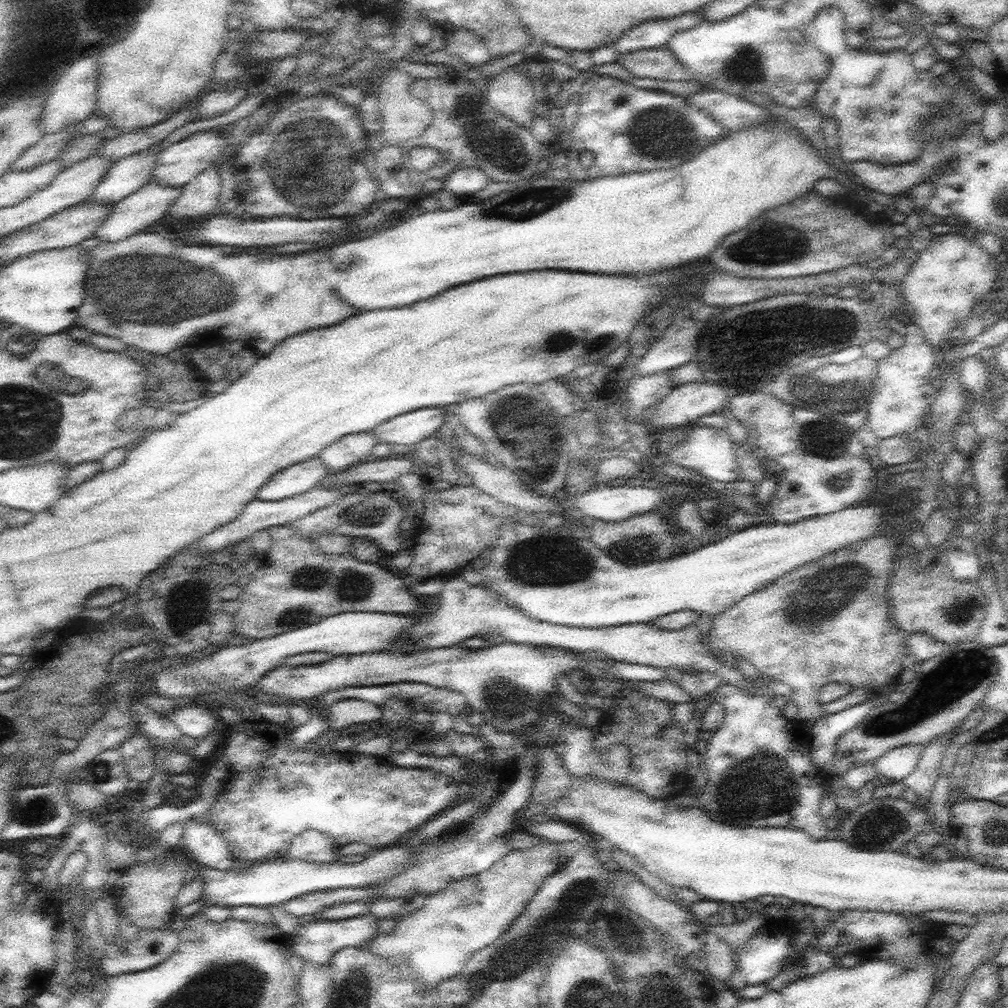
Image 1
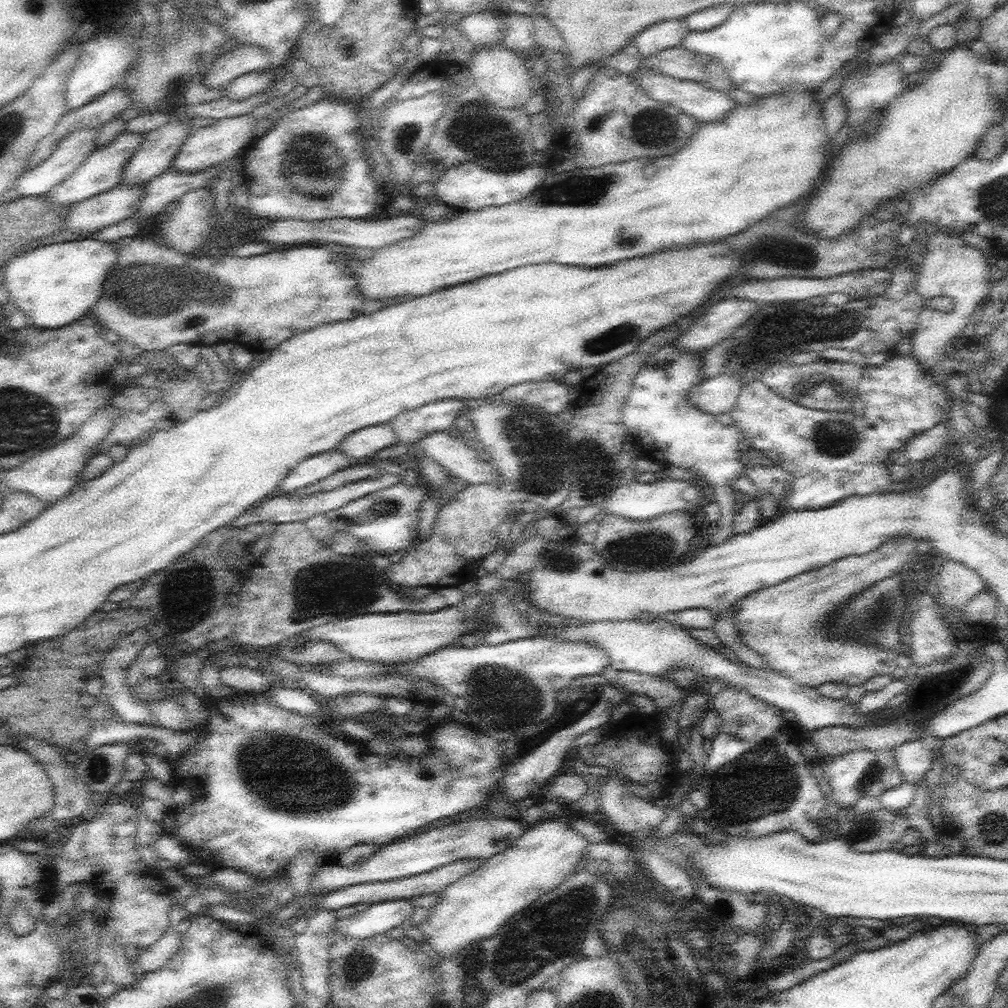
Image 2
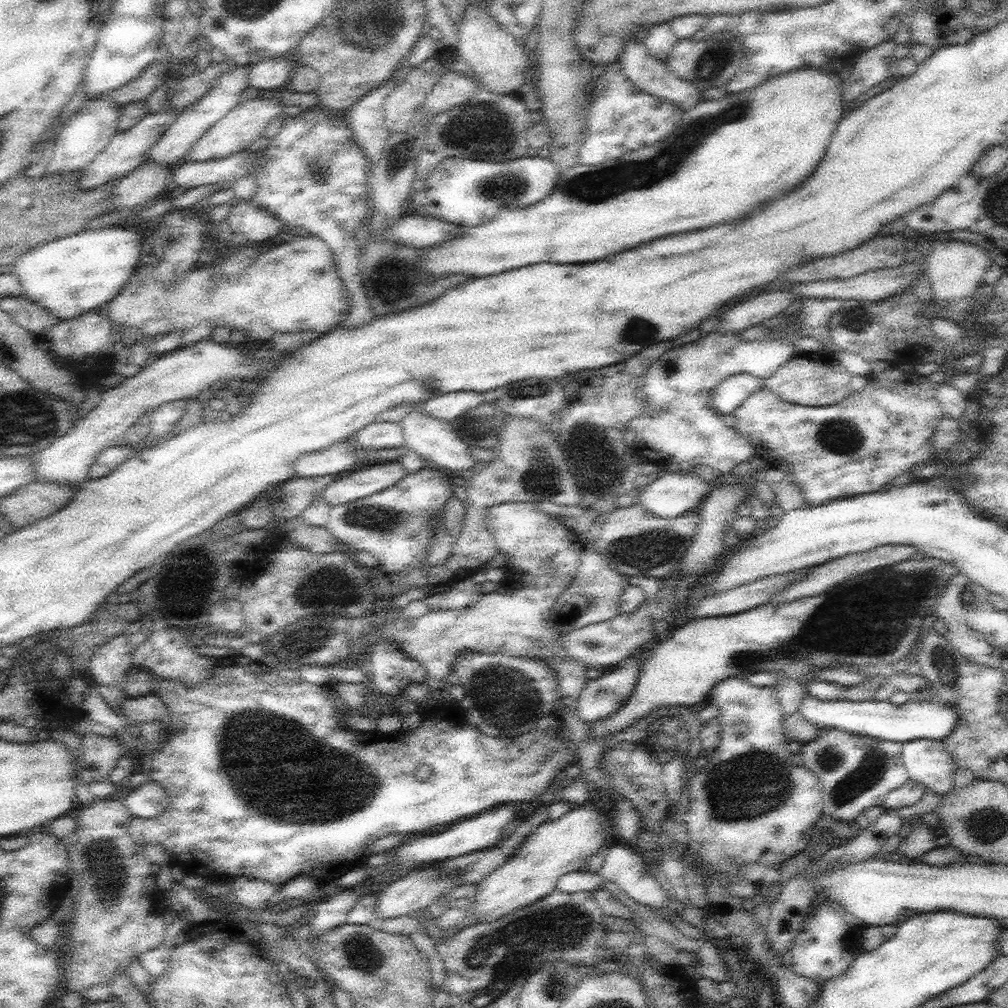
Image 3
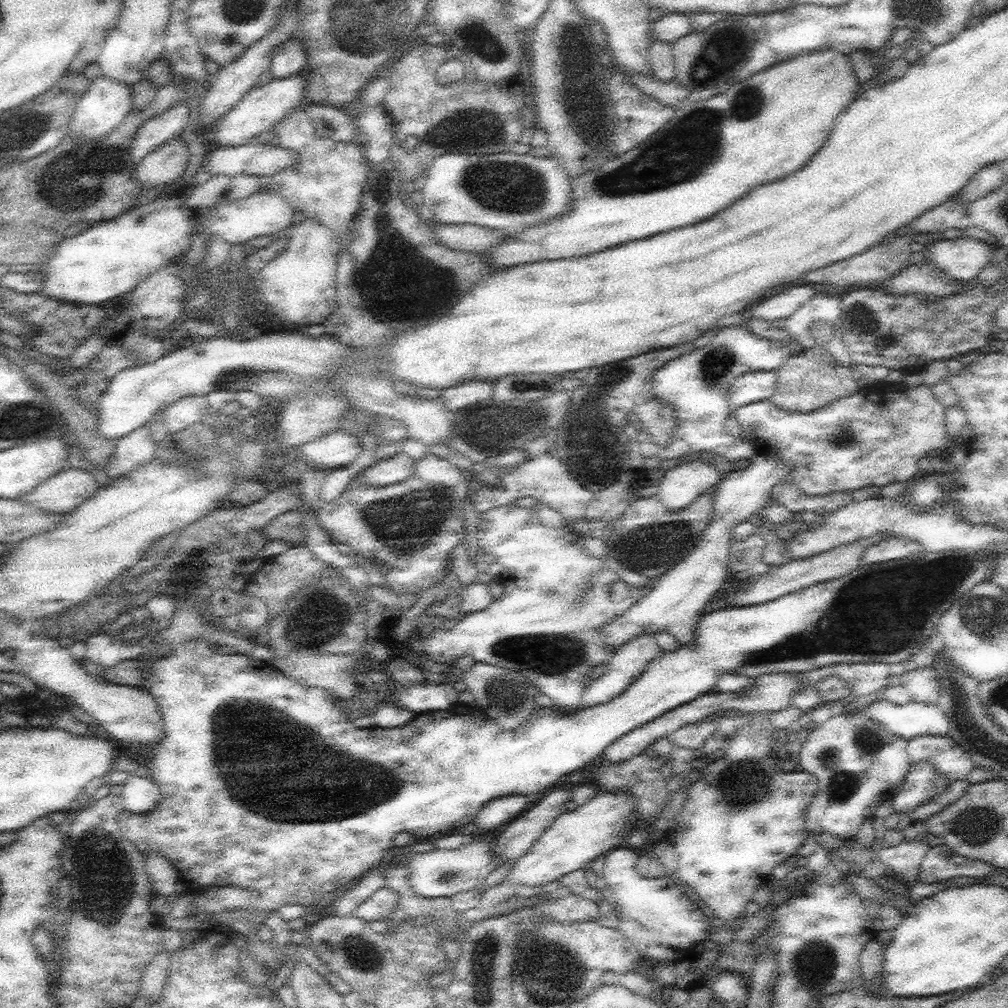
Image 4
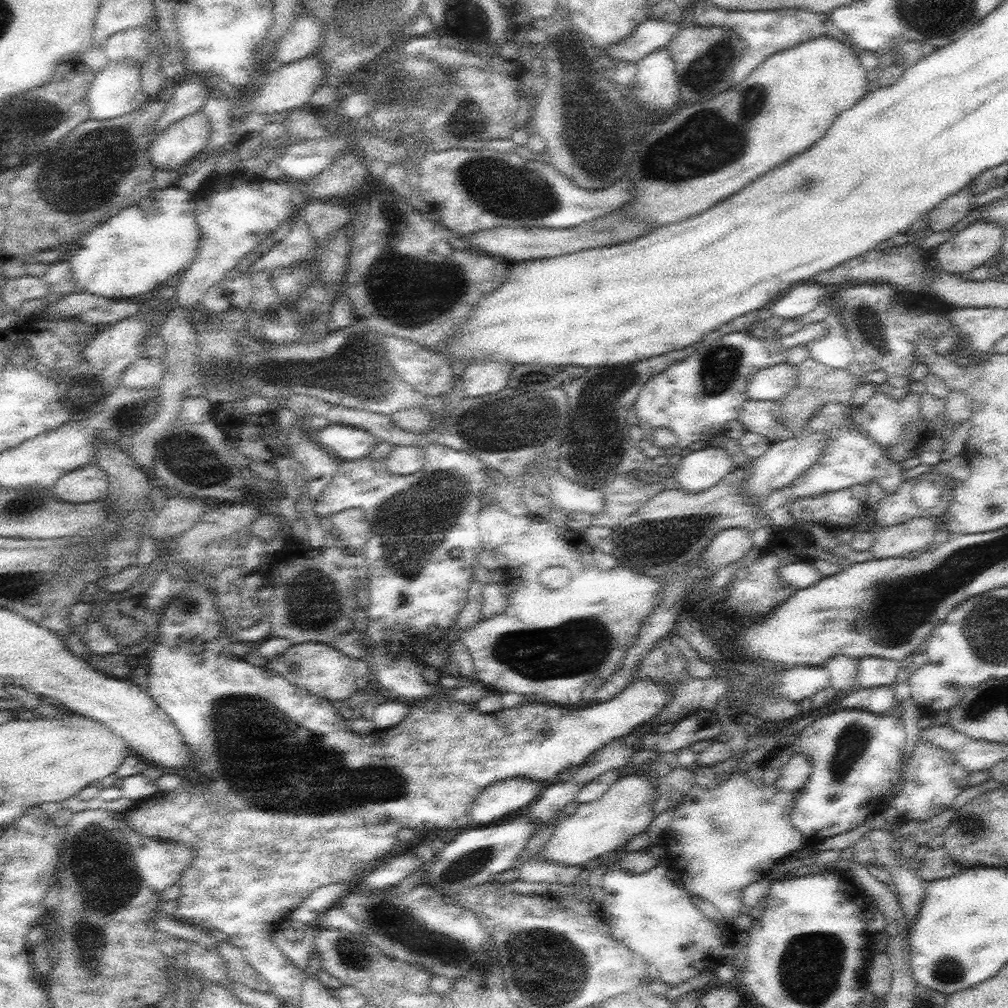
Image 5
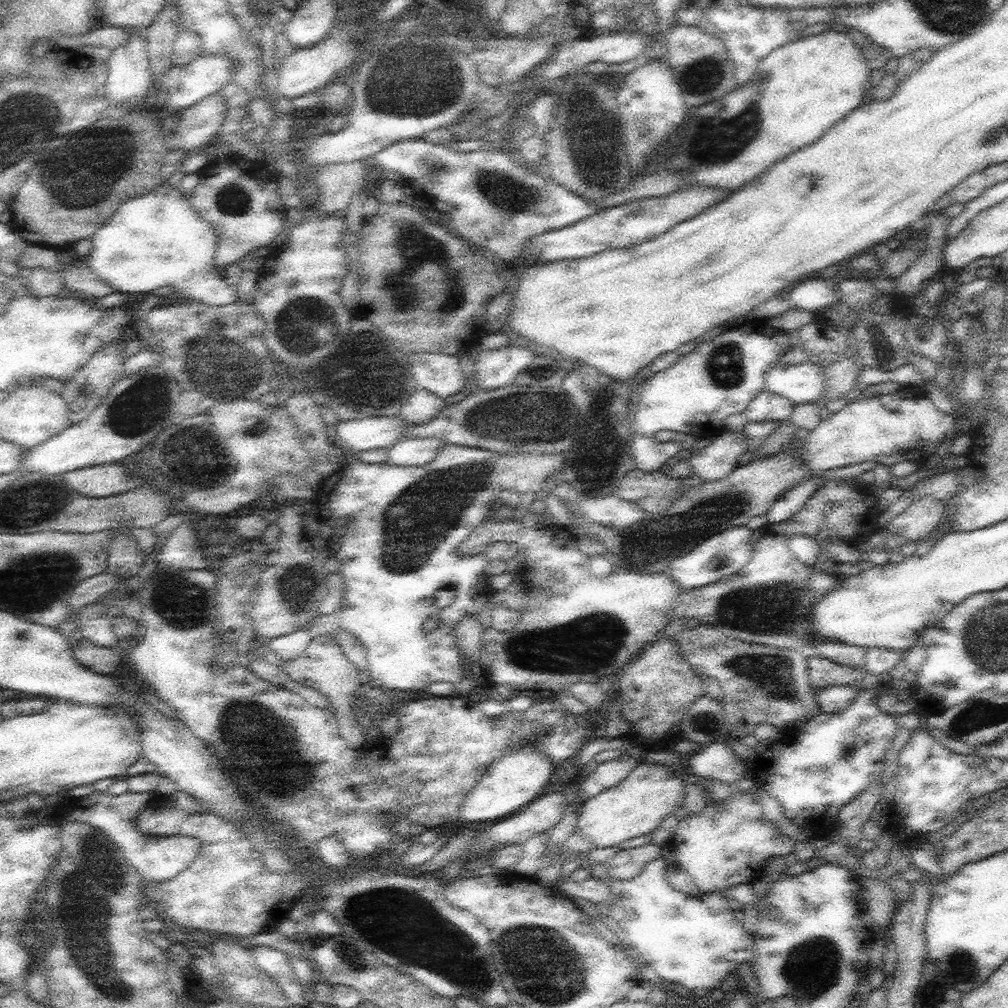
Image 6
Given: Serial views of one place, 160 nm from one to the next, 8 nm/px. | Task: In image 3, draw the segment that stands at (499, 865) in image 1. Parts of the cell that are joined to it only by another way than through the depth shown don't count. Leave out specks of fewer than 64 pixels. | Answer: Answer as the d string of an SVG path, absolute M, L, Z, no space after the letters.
M592 804L574 808L561 818L547 821L526 837L526 841L498 871L479 882L474 896L475 907L468 910L466 916L478 918L473 925L489 923L536 903L556 889L556 882L562 876L585 869L590 857L602 846L610 845L610 839L614 837L615 830L611 831L606 814L600 814L600 810Z

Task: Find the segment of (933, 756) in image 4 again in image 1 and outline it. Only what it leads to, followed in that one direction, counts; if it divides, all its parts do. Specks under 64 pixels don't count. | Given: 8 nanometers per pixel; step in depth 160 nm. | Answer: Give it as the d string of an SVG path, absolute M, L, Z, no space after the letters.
M923 745L899 746L874 761L876 770L894 781L902 781L914 772L921 759Z

